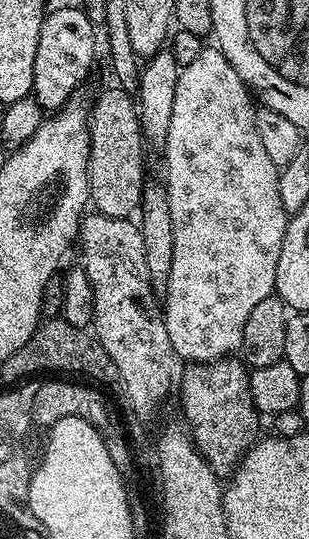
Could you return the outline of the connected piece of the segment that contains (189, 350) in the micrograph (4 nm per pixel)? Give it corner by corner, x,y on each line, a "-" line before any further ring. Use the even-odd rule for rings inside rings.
205,47
190,63
179,70
177,81
177,95
173,97
173,115
169,122
169,135
165,152
167,152
167,197
169,209
172,211
173,223
173,263
169,272
169,281
165,290
165,304
163,305
163,318
167,323
169,340
173,342
173,351
187,363
207,365
211,361
222,361
238,354
243,349
243,336
245,335
245,323
253,312
253,307
261,303
261,299
272,296
275,293
275,280
277,279
277,261
281,259
281,247
285,239
285,231
289,214
281,203
281,191
279,190
280,166
269,159
261,138
257,136
257,123
255,122
256,102
247,85
237,75
237,71
225,59
225,55
217,47

